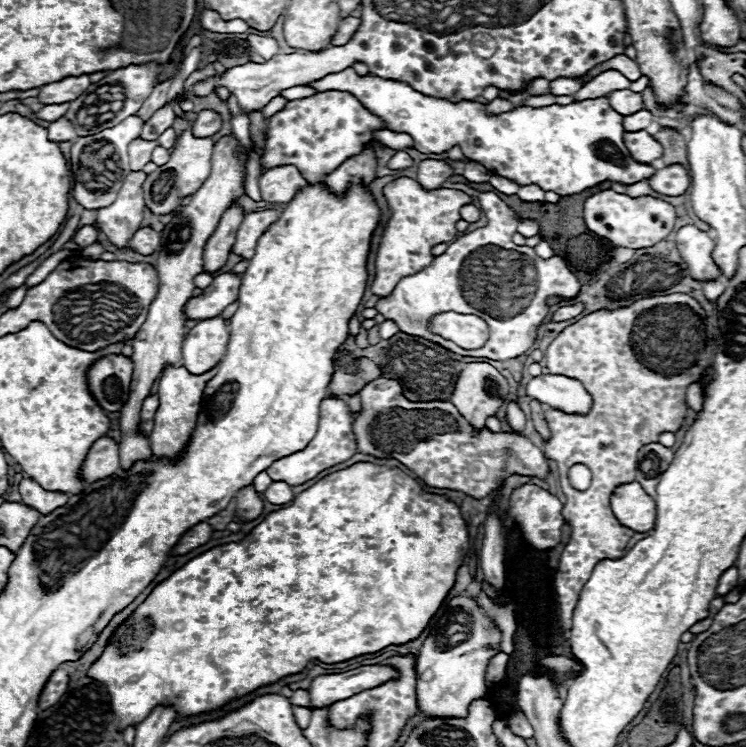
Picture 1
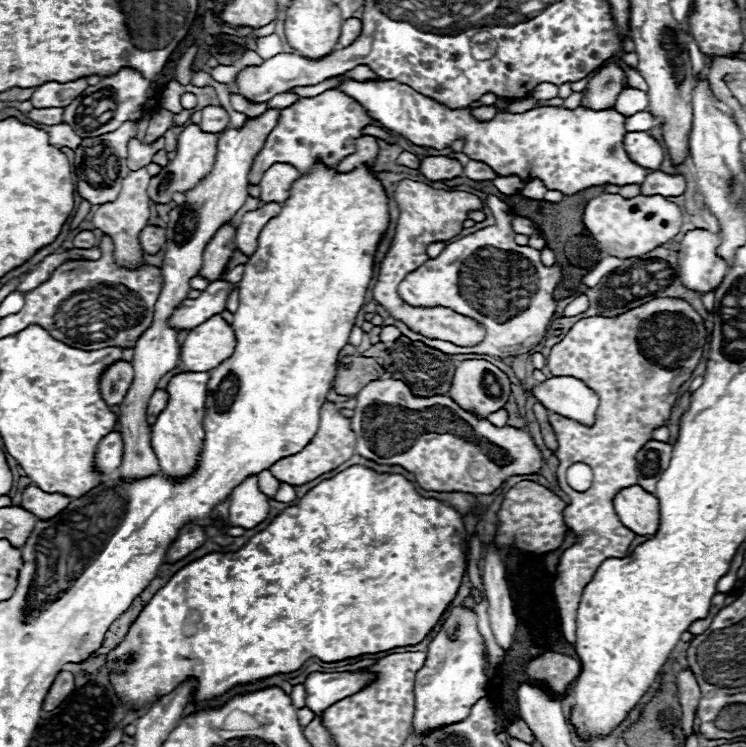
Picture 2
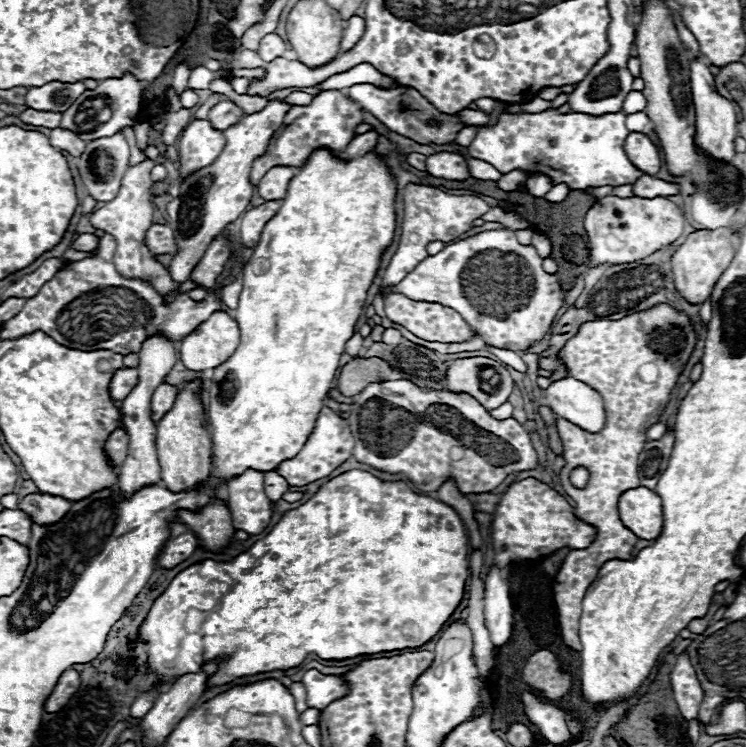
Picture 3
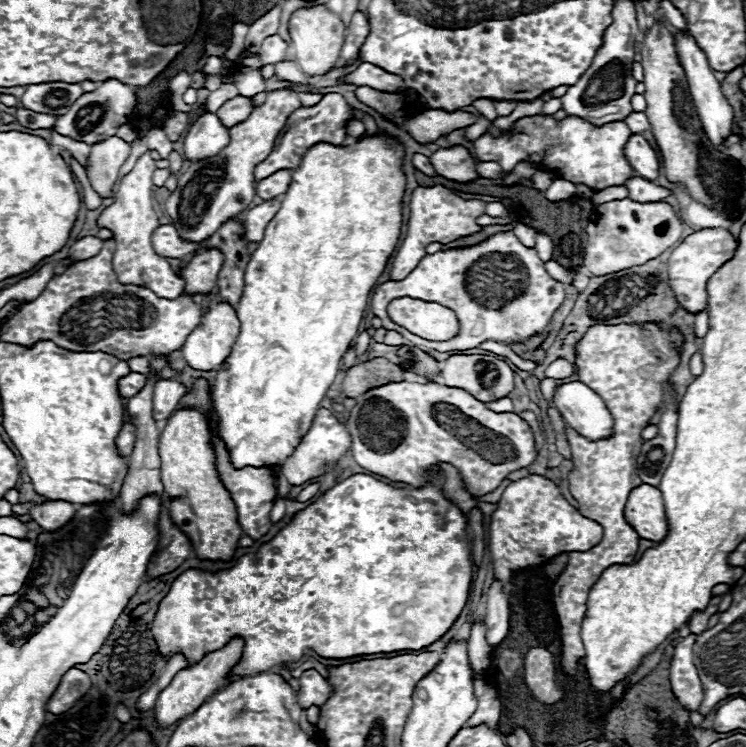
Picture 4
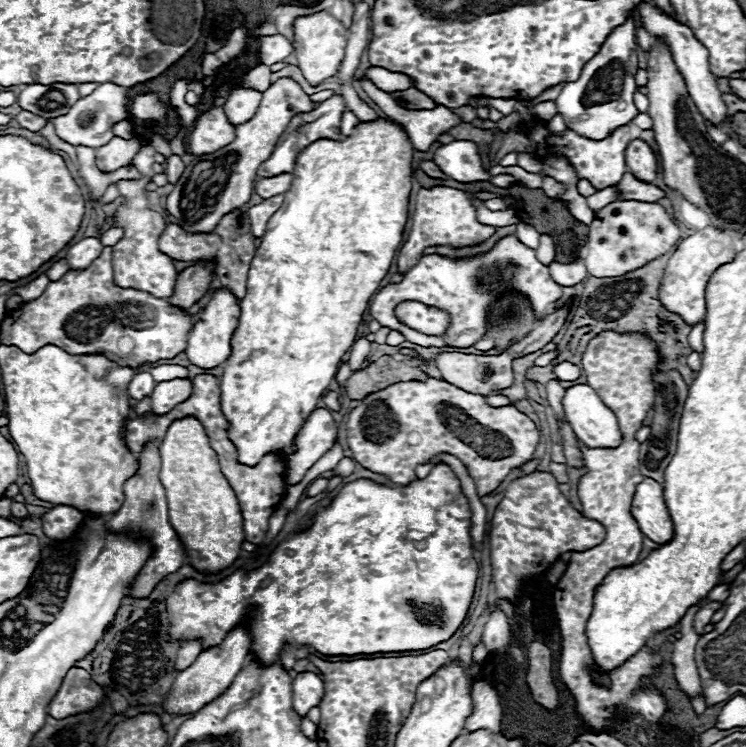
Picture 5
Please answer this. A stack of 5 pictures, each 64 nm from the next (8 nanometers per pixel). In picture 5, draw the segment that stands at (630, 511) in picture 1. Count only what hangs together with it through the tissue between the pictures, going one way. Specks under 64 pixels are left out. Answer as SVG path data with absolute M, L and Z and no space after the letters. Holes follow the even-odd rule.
M644 478L632 500L632 516L644 536L656 544L666 544L674 536L674 524L664 500L664 488L652 478Z

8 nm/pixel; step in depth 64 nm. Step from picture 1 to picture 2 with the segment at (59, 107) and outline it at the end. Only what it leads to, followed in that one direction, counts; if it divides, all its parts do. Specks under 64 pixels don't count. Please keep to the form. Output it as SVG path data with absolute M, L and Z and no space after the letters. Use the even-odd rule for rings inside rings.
M34 108L30 110L26 116L34 122L34 124L46 124L46 126L54 126L62 122L62 114L64 108Z

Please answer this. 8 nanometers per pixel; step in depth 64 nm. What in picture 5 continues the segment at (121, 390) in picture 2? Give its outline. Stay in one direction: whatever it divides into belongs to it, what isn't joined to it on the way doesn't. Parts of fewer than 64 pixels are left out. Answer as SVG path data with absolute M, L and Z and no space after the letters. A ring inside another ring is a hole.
M140 372L128 384L128 396L134 400L142 400L154 392L154 378L148 372Z

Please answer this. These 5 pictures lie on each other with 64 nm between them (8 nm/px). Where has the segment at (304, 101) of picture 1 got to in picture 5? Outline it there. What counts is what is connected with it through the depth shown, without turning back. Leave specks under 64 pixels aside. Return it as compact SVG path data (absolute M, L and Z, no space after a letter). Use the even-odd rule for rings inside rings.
M332 96L328 100L324 100L314 112L306 112L306 114L296 114L286 132L280 136L272 156L268 160L264 160L258 168L258 176L278 176L278 172L292 172L294 170L294 162L296 162L296 154L300 154L308 144L320 140L320 138L328 138L328 140L340 140L340 116L344 112L344 100L342 96Z

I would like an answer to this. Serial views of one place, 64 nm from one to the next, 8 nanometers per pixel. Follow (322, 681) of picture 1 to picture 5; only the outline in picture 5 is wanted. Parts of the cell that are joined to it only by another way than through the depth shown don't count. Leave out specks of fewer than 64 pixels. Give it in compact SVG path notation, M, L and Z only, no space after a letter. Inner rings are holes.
M300 672L292 680L292 704L300 718L304 718L310 708L318 706L322 696L324 696L324 682L314 672Z

